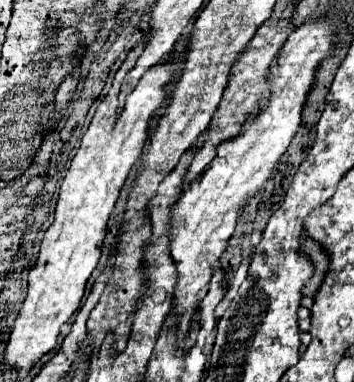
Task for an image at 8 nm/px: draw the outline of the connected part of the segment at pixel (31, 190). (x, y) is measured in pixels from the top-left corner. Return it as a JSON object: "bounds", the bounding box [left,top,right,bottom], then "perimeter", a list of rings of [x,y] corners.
{"bounds":[24,174,48,198],"perimeter":[[[44,174],[44,176],[34,176],[34,178],[30,178],[30,182],[26,184],[24,194],[30,196],[30,198],[36,198],[36,196],[44,190],[46,182],[48,182],[48,176],[46,176],[46,174]]]}

